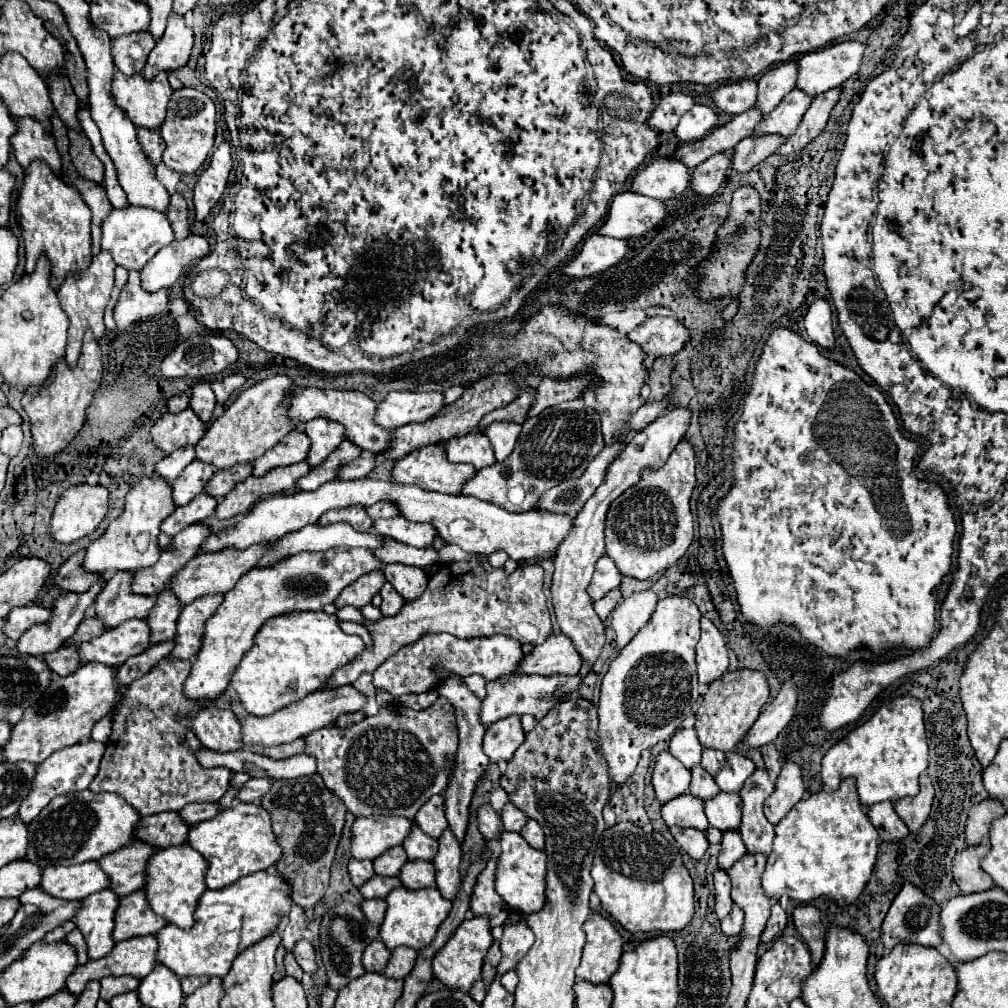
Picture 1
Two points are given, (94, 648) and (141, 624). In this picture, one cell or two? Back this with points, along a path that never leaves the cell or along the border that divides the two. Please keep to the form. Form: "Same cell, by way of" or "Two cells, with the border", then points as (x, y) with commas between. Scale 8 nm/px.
Same cell, by way of (99, 642), (112, 648), (138, 635)

